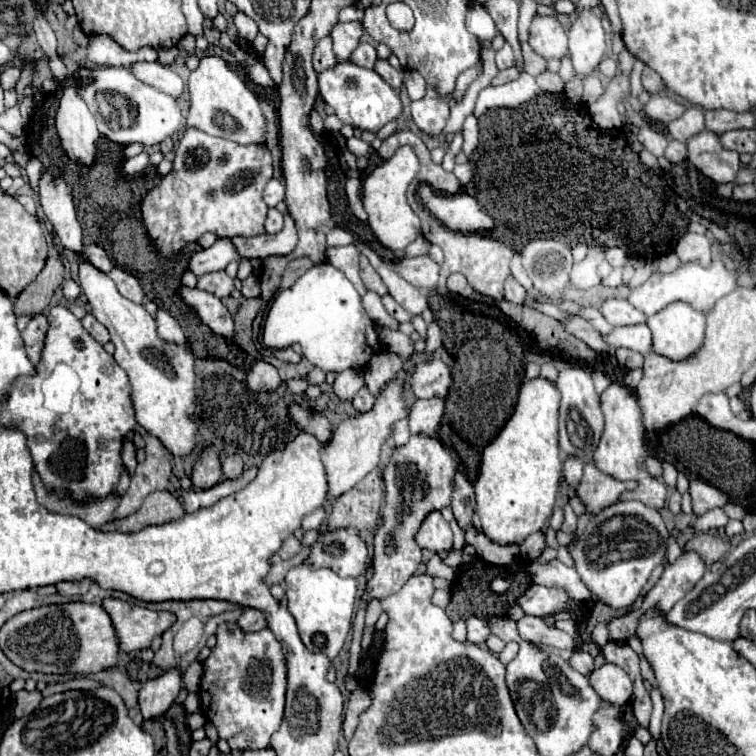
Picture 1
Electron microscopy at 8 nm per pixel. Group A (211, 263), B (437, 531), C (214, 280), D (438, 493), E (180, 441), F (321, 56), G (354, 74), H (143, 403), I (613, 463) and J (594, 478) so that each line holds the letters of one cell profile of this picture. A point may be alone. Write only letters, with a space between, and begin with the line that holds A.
A
B
C
D
E H
F
G
I
J

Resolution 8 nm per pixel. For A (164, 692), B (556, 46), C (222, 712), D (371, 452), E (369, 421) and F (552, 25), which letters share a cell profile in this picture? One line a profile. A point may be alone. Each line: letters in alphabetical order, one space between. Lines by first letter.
A
B F
C
D E

